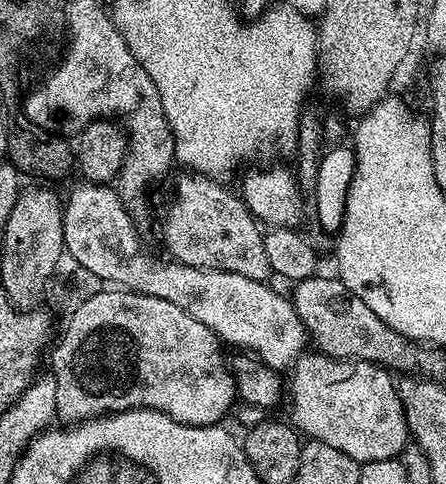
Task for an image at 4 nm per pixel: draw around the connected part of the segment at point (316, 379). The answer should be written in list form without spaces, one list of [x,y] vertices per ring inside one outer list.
[[[311,353],[300,355],[290,371],[287,390],[292,425],[306,437],[330,444],[360,464],[398,457],[408,445],[409,427],[392,375],[365,360]]]

